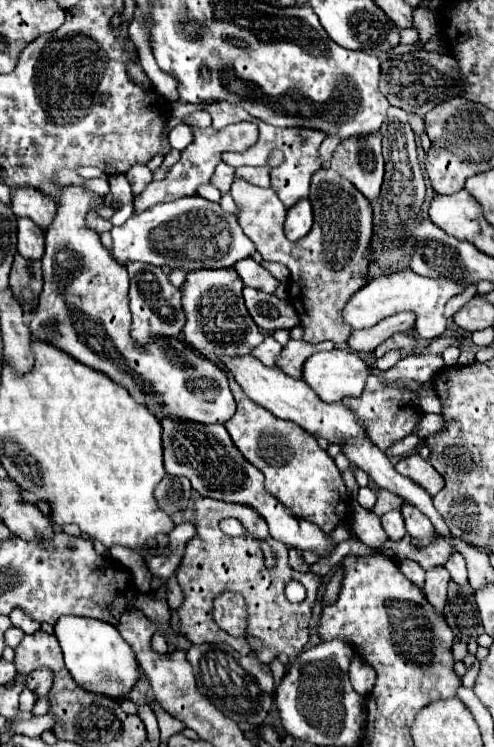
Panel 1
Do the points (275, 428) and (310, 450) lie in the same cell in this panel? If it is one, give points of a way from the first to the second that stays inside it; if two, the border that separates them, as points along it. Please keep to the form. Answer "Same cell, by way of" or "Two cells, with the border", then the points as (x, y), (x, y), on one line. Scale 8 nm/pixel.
Same cell, by way of (291, 444)

